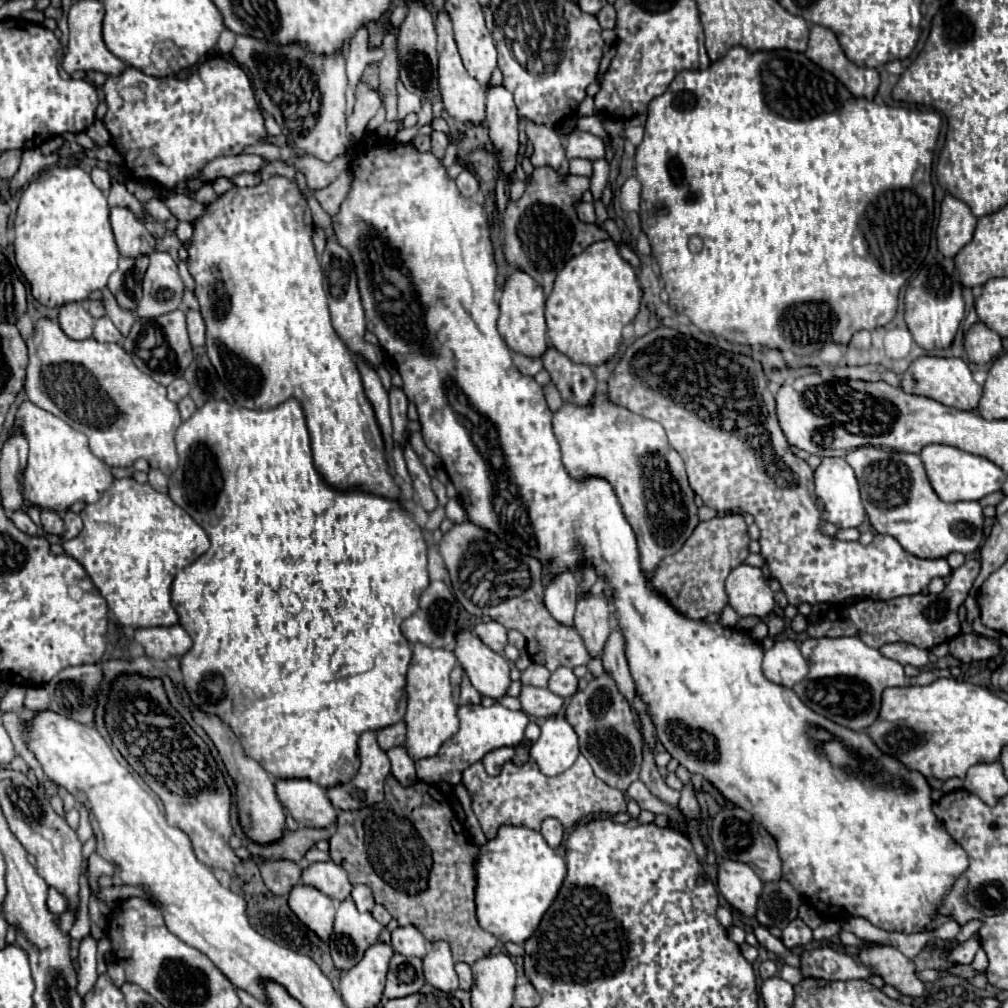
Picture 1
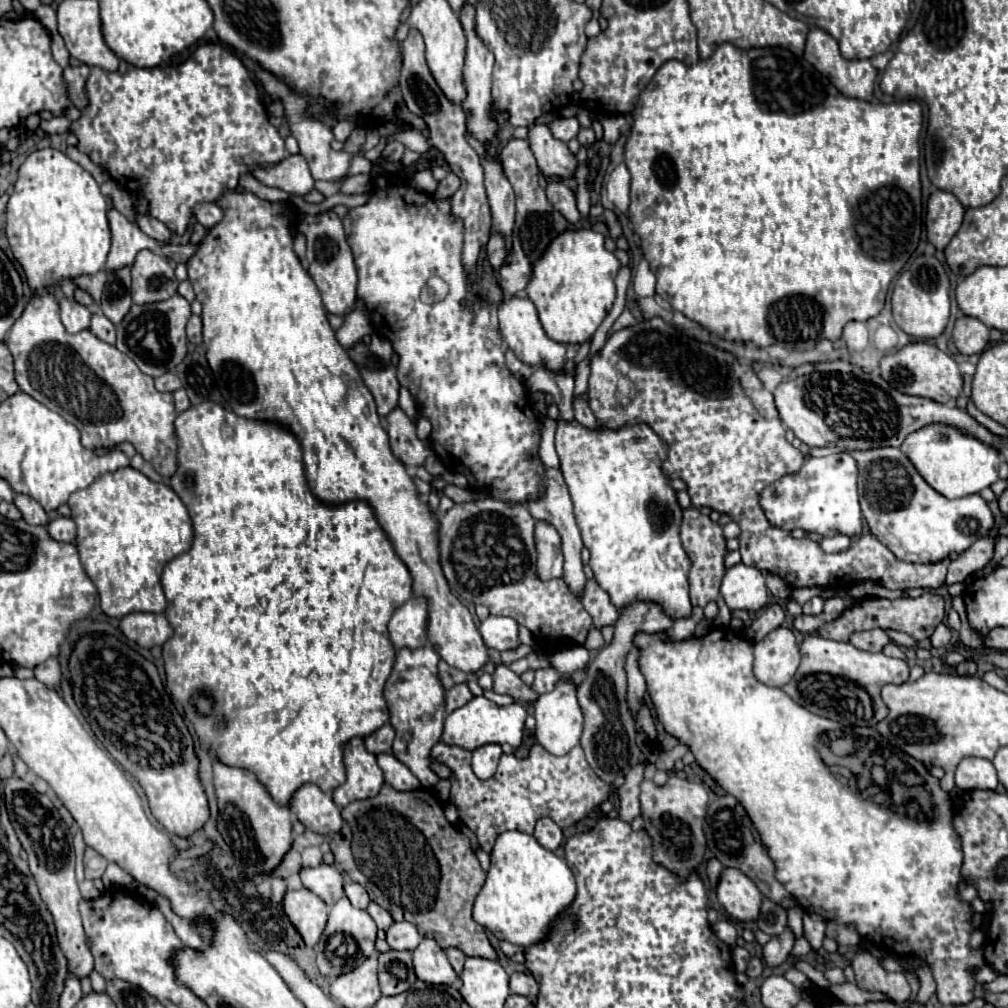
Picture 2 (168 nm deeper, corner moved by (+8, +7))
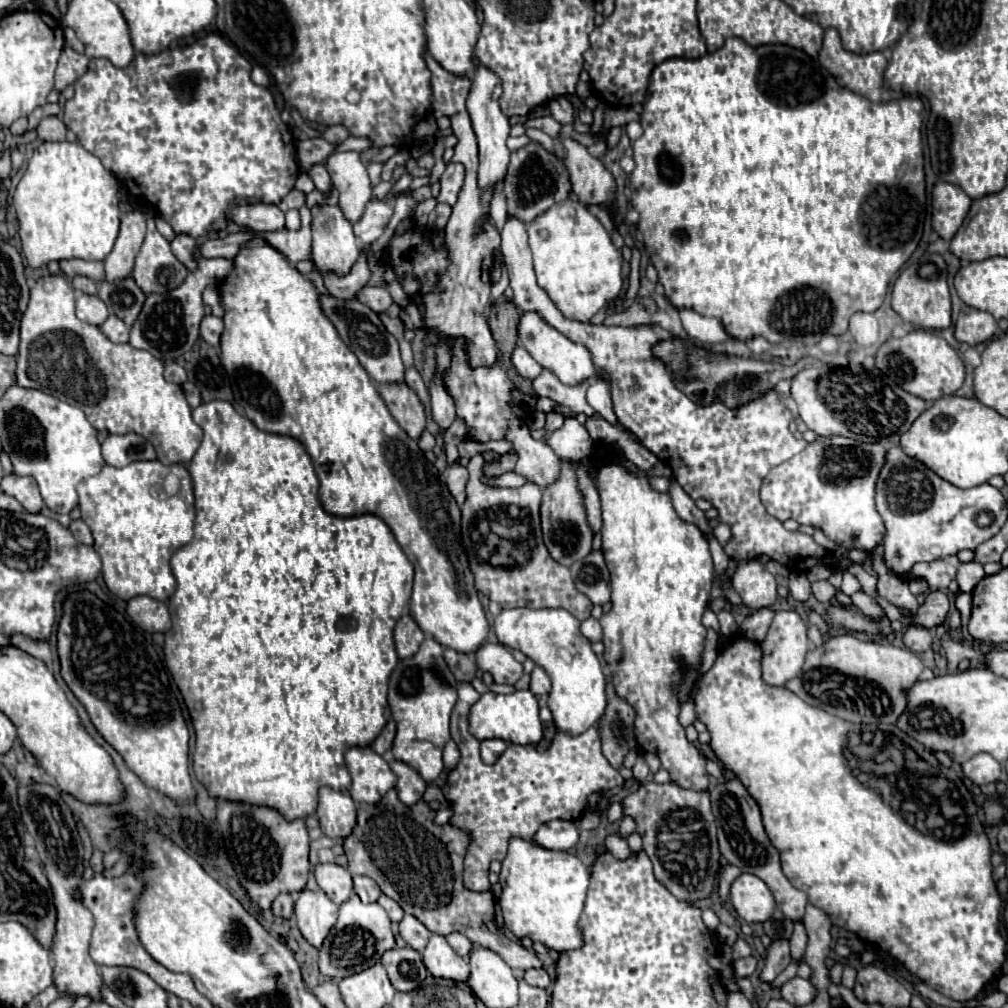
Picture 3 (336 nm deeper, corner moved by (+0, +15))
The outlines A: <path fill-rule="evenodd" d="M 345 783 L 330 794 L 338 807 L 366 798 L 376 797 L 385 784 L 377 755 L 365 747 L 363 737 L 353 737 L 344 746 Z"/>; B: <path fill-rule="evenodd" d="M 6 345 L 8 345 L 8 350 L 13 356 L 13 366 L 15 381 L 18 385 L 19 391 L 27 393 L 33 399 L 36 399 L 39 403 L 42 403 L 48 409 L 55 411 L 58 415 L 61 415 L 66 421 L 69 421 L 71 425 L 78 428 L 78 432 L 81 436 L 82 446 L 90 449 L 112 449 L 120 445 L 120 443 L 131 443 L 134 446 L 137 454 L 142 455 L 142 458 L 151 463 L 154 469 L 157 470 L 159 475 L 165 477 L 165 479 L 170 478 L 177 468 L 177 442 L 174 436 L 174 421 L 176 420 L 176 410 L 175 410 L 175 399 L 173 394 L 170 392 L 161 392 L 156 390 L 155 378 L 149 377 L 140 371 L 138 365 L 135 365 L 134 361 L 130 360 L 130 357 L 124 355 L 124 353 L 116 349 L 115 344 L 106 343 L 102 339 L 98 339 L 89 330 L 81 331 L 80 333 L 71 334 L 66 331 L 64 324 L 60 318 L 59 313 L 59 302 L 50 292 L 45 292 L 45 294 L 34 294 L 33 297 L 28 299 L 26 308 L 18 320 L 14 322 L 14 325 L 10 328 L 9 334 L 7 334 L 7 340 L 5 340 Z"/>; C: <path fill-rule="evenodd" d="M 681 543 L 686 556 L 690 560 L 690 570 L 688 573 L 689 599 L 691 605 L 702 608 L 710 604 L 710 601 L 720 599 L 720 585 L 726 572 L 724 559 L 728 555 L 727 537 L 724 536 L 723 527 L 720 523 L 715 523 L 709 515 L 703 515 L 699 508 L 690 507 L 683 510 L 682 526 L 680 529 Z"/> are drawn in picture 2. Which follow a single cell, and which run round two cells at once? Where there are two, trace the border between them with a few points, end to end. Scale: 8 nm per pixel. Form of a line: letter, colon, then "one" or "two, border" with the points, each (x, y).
A: one
B: one
C: one

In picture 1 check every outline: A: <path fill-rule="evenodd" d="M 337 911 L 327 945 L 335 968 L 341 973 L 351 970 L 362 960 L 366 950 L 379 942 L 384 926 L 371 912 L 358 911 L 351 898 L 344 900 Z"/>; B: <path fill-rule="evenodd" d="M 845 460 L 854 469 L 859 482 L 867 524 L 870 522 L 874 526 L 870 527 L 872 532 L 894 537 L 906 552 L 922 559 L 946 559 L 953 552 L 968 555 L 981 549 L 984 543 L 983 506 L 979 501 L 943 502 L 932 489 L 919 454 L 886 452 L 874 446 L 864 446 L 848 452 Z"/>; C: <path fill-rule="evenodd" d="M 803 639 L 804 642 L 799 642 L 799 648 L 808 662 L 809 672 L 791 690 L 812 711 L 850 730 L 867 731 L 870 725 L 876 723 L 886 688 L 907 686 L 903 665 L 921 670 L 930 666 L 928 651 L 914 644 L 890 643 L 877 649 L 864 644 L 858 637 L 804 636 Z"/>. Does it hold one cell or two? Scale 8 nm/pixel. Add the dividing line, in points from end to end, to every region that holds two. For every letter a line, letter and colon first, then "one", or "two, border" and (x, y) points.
A: one
B: one
C: two, border (879, 649), (884, 656), (895, 659), (902, 665)

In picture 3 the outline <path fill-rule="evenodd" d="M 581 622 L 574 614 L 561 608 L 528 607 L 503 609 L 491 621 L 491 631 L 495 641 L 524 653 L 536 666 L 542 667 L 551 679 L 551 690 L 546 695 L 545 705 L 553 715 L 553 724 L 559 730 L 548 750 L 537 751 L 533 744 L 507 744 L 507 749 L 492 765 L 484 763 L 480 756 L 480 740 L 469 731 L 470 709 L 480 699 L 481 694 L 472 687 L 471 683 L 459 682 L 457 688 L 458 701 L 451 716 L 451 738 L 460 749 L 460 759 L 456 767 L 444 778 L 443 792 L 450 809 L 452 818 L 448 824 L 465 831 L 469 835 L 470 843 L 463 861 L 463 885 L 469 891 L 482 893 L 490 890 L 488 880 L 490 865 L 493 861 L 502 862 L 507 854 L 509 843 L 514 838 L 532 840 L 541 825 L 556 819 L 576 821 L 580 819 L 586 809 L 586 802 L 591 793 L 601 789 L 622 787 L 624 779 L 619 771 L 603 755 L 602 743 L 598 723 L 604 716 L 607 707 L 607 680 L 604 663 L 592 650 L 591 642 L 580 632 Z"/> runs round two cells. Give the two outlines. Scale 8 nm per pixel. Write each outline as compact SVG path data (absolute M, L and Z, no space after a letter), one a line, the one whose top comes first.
M528 607L503 609L491 621L495 641L524 653L536 666L542 667L551 679L551 690L545 705L553 715L557 730L581 735L598 724L607 707L607 680L604 663L592 650L591 642L580 632L581 622L561 608Z
M459 682L457 695L458 701L451 716L451 738L460 749L460 759L457 759L456 767L445 776L442 789L453 813L448 824L468 833L470 839L463 861L463 885L469 891L482 893L491 888L488 880L491 863L504 860L511 840L514 838L532 840L541 825L549 821L562 819L574 822L580 819L587 811L586 802L591 793L615 786L622 787L624 779L603 755L598 724L592 725L581 735L559 730L548 750L544 752L537 751L533 744L509 743L497 761L487 765L480 756L480 740L469 731L470 709L480 699L481 694L470 682Z

